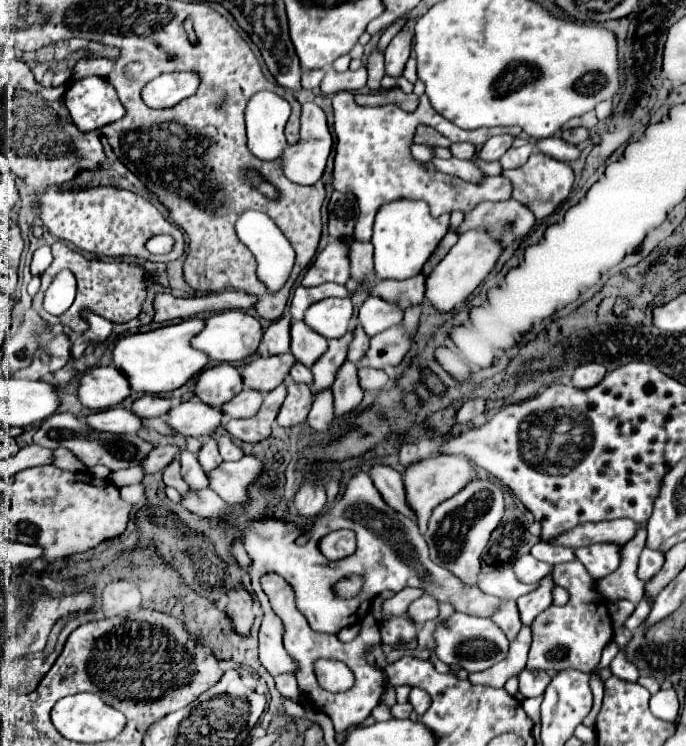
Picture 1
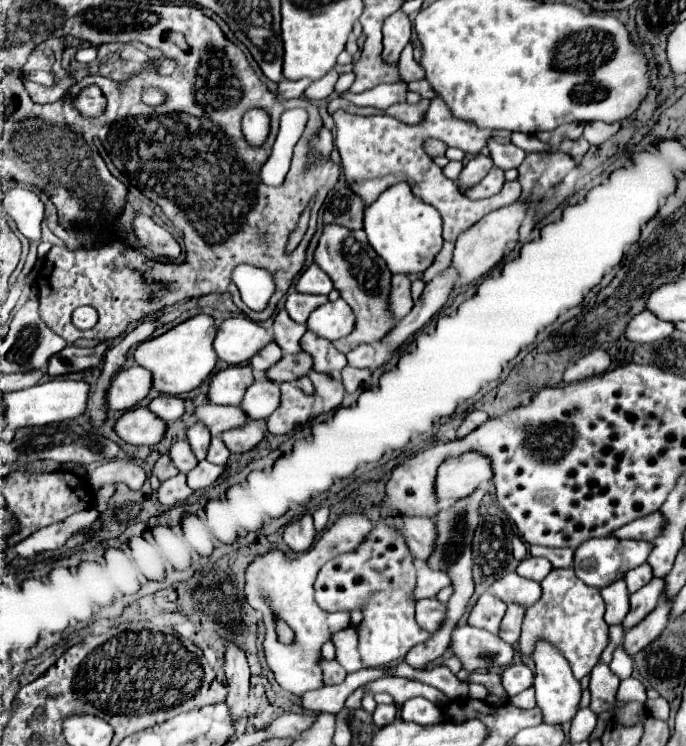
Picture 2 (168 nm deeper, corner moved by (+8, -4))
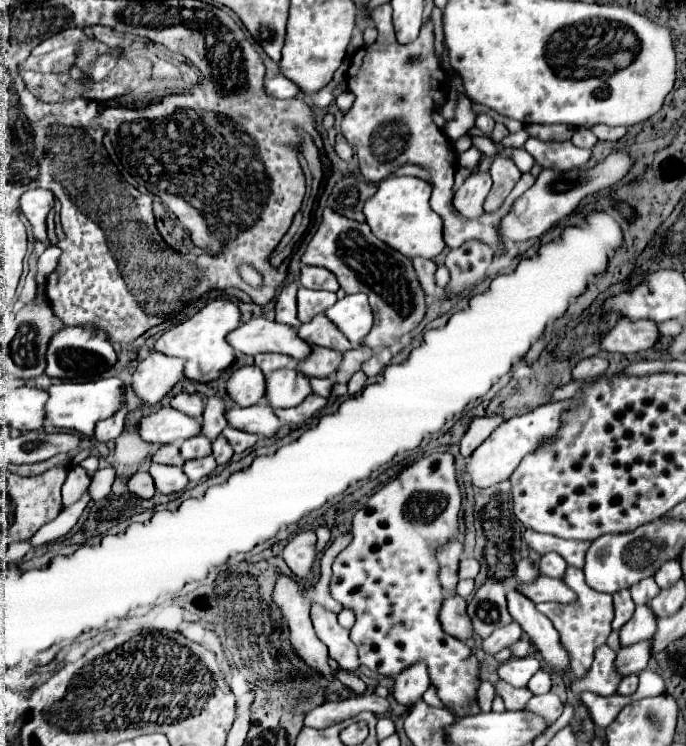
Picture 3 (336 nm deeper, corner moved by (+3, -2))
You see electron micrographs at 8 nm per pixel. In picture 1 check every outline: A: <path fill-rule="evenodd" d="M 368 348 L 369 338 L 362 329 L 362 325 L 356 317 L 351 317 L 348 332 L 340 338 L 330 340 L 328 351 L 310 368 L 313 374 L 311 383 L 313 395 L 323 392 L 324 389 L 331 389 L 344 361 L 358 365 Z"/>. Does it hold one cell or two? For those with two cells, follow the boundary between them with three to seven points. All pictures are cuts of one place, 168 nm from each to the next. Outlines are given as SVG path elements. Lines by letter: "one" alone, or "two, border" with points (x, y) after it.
A: two, border (358, 322), (352, 329), (352, 337), (347, 344), (347, 360)

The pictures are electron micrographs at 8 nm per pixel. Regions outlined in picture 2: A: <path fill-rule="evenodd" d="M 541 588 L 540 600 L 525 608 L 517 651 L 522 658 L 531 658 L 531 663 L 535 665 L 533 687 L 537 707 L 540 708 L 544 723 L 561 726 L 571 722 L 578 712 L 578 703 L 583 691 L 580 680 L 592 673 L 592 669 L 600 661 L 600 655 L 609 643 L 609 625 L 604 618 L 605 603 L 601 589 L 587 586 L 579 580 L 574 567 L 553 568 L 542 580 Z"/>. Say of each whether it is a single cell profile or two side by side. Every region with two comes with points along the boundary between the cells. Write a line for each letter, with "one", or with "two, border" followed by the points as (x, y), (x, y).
A: two, border (531, 657), (533, 646), (539, 638), (549, 640), (567, 659), (573, 675), (579, 681)

